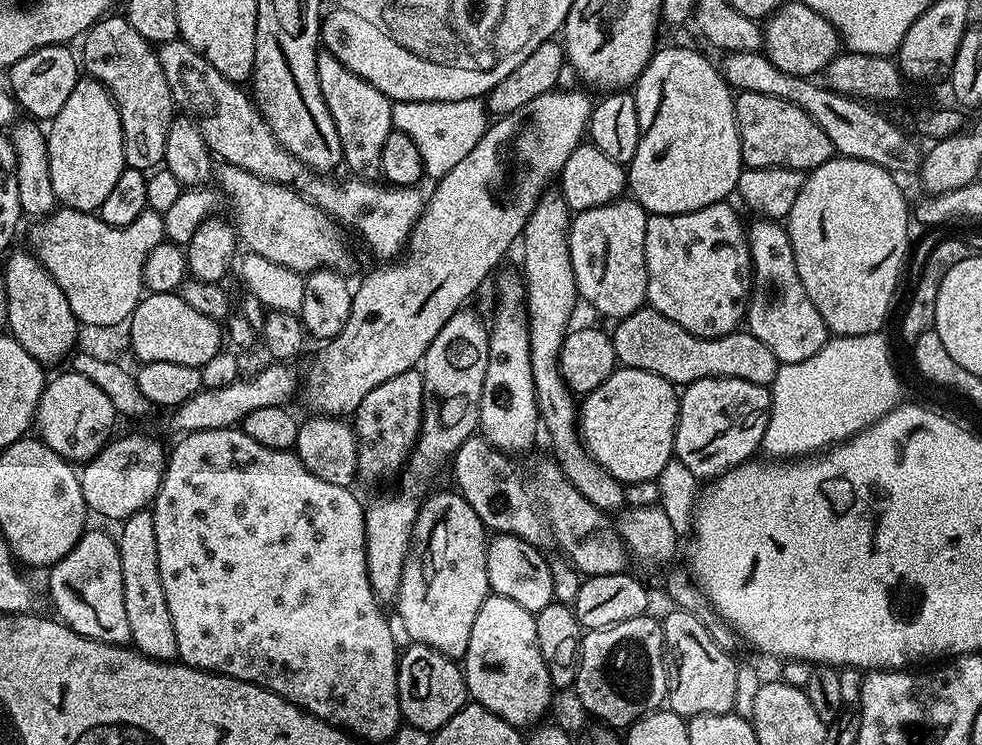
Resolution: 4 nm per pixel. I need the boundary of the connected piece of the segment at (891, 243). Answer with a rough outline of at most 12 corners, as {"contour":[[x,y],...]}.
{"contour":[[833,155],[786,217],[829,333],[880,332],[910,204],[874,162]]}

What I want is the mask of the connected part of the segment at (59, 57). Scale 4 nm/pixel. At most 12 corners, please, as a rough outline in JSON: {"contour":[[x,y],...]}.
{"contour":[[42,46],[7,69],[17,105],[51,122],[82,76],[77,53]]}

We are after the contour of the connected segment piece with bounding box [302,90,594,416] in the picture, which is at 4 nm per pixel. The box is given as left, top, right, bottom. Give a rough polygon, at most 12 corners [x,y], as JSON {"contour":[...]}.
{"contour":[[593,97],[489,123],[302,376],[340,416],[416,368],[521,239]]}

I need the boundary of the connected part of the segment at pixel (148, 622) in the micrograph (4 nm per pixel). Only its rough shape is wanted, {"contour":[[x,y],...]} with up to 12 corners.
{"contour":[[151,511],[119,525],[131,647],[177,659]]}

